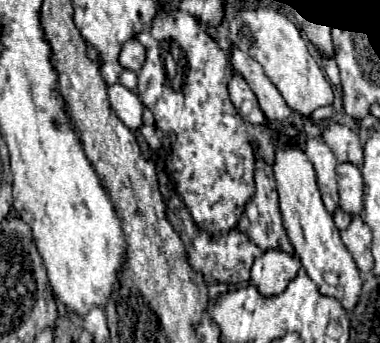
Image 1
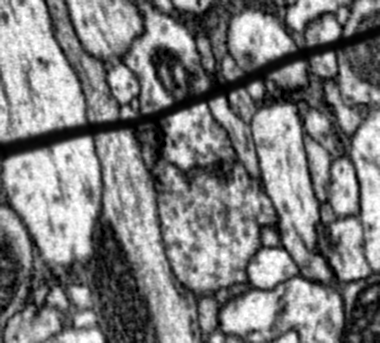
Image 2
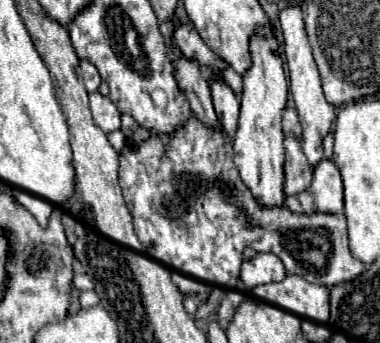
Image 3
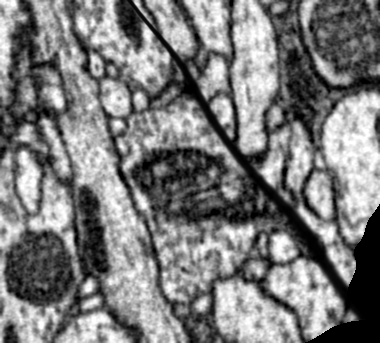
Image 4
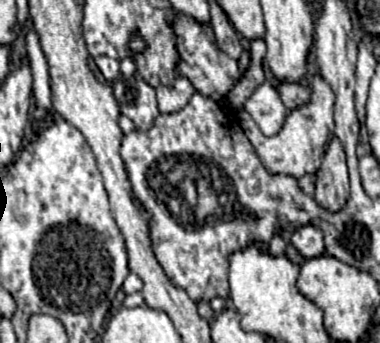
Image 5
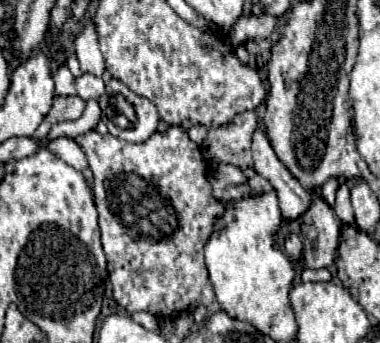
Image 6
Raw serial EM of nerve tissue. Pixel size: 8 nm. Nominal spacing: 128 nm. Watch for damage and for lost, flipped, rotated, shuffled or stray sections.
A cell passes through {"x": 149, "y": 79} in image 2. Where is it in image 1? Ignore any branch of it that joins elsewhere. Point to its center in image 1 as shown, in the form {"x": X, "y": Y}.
{"x": 209, "y": 151}

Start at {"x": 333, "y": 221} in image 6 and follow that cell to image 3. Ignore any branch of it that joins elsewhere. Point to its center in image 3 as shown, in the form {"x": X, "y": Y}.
{"x": 317, "y": 116}

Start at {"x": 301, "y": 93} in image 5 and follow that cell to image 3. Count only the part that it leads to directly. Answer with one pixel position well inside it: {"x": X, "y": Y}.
{"x": 292, "y": 128}

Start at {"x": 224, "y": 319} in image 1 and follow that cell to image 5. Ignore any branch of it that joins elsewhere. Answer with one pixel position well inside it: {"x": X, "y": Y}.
{"x": 349, "y": 298}

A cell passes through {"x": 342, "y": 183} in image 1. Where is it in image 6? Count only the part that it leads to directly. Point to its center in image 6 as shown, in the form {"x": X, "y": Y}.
{"x": 368, "y": 212}

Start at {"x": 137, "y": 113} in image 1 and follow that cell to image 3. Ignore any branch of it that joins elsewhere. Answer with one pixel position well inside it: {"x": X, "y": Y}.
{"x": 107, "y": 117}

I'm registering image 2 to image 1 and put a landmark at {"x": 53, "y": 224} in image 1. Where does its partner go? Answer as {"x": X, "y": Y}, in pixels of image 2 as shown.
{"x": 42, "y": 209}

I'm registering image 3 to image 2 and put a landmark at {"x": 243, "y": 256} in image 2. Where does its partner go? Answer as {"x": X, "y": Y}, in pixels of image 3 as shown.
{"x": 226, "y": 262}

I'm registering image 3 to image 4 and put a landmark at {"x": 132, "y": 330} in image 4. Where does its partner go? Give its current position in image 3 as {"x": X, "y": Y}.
{"x": 138, "y": 323}

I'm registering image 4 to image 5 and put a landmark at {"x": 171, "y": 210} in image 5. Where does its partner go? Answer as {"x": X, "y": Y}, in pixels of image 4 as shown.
{"x": 144, "y": 209}

